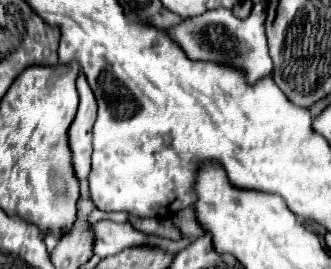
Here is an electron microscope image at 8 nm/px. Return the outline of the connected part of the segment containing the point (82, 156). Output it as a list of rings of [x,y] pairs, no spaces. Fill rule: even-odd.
[[[83,72],[77,76],[77,92],[79,92],[79,112],[69,128],[69,142],[73,150],[73,166],[79,180],[89,176],[91,168],[91,128],[95,124],[95,94],[87,84]]]

